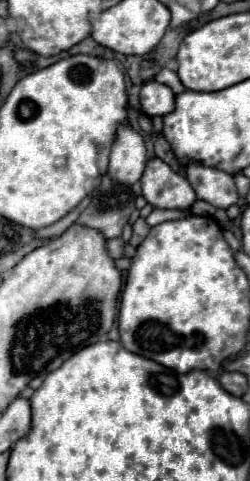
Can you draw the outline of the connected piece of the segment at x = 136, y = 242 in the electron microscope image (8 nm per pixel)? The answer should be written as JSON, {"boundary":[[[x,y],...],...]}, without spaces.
{"boundary":[[[138,218],[138,220],[134,222],[132,230],[134,230],[134,234],[132,234],[132,238],[130,238],[130,244],[132,244],[132,246],[140,246],[140,242],[142,242],[142,240],[146,238],[146,234],[150,232],[150,226],[146,224],[144,218]]]}

